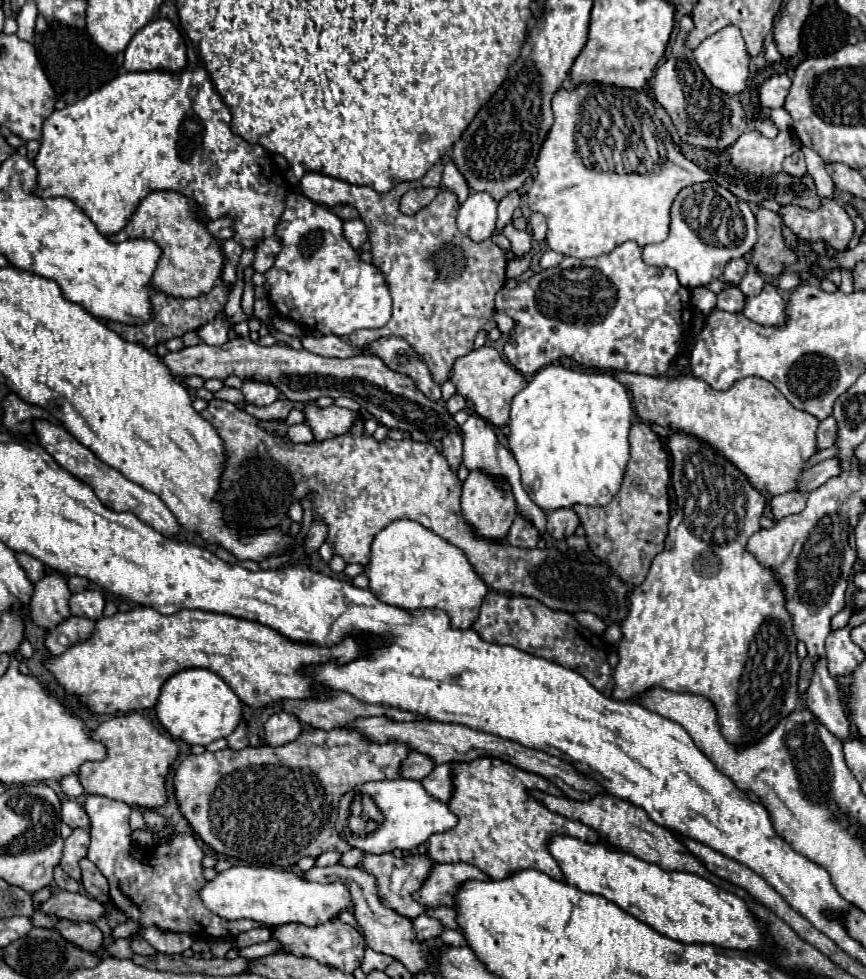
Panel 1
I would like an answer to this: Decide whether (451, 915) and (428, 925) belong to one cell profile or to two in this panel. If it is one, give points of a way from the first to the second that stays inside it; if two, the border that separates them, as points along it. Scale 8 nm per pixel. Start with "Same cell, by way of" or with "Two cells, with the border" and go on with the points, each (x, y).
Two cells, with the border (426, 913), (430, 916), (438, 917), (438, 920), (441, 920), (442, 924), (445, 924), (445, 927), (447, 927), (447, 929)

